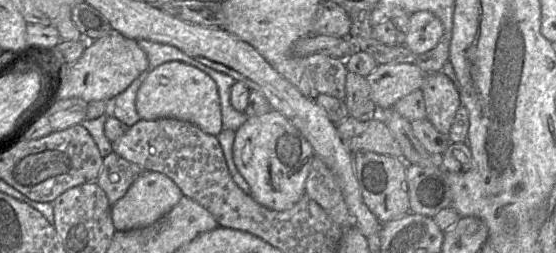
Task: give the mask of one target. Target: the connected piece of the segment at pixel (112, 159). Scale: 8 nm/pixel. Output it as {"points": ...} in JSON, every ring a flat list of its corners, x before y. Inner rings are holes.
{"points":[[112,152,103,158,96,182,104,190,112,206,125,195,132,183,144,172,148,171]]}

